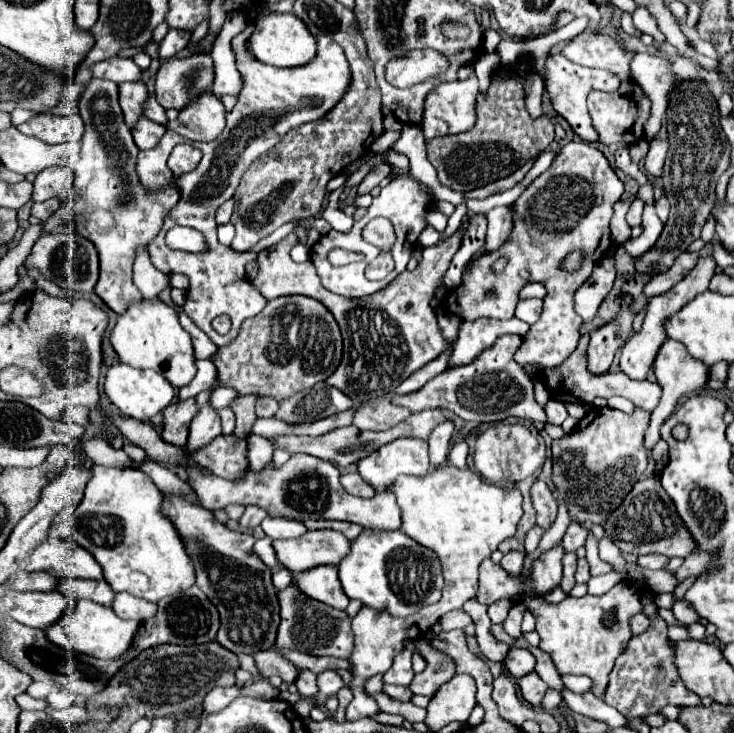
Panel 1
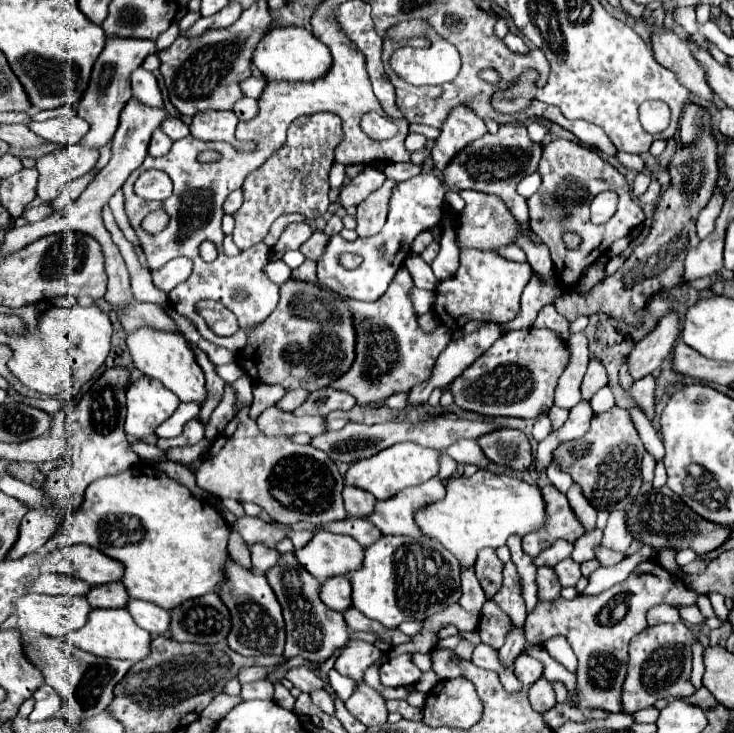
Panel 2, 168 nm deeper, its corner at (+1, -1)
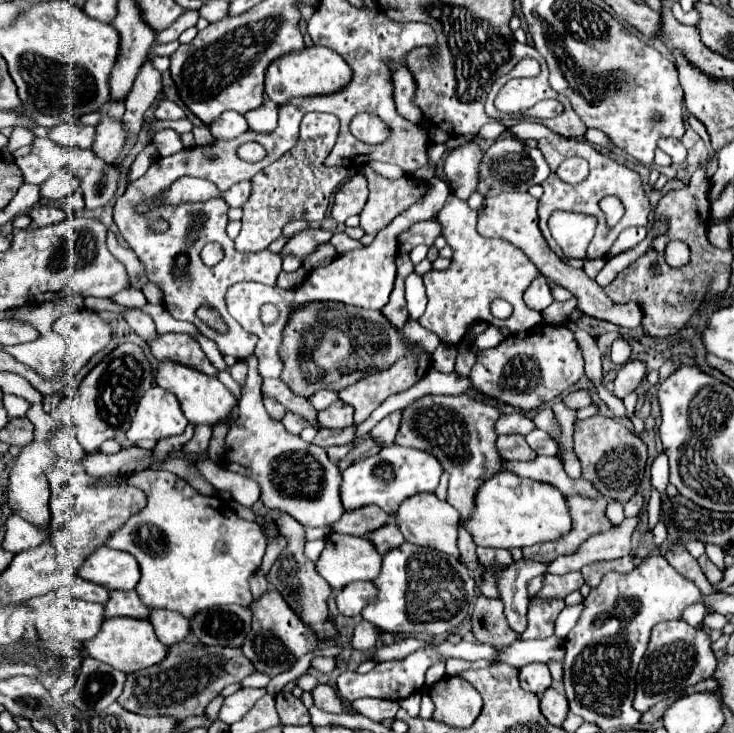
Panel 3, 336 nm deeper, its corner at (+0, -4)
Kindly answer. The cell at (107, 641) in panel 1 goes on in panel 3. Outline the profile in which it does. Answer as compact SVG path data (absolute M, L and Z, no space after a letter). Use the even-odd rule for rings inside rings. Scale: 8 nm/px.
M123 616L121 618L105 618L105 624L101 624L101 632L97 632L97 636L93 636L93 640L85 640L83 650L91 658L111 664L127 674L143 670L153 664L159 664L167 654L167 646L163 646L157 640L149 620L133 620L133 618L123 618Z

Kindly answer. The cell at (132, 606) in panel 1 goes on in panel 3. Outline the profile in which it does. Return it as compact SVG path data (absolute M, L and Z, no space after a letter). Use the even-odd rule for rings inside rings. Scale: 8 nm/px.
M151 610L153 616L149 616L149 622L153 624L153 630L157 634L157 640L165 646L173 646L177 642L183 642L189 636L189 620L173 610Z

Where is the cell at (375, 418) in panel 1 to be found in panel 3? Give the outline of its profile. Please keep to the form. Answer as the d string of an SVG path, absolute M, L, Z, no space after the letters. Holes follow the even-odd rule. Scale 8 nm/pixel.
M290 411L286 412L281 422L288 432L295 435L299 435L304 428L311 424L311 422L307 422L307 420L293 414Z

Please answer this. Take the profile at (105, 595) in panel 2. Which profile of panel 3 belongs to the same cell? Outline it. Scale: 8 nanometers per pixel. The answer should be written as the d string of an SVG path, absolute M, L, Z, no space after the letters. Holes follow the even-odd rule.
M113 590L113 592L109 592L109 600L105 604L105 618L111 618L111 616L147 618L149 608L139 600L135 590L129 590L129 592Z

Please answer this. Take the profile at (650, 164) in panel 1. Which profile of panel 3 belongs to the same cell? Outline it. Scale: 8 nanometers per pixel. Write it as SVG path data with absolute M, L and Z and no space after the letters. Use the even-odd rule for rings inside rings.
M665 138L665 140L659 140L659 148L663 152L667 152L675 164L681 164L685 158L687 158L687 150L685 146L681 144L681 140L677 138Z

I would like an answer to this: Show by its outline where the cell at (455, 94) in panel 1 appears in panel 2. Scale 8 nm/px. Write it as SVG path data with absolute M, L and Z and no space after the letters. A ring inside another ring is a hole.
M454 109L440 129L440 137L432 149L432 159L438 171L444 171L448 163L474 139L480 139L486 133L486 125L472 109Z

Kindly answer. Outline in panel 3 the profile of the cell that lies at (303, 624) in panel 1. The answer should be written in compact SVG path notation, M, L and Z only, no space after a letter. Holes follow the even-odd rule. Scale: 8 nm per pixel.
M281 514L277 518L277 524L281 528L281 532L287 536L287 546L285 550L279 554L279 558L275 560L275 564L271 566L271 570L267 572L267 580L273 588L277 588L281 592L281 596L285 596L285 602L289 604L289 608L293 608L297 612L297 616L301 616L301 620L305 620L305 626L313 628L315 636L317 636L317 648L321 648L327 642L337 642L339 640L339 630L335 626L335 622L329 616L329 608L327 608L327 600L331 596L331 588L329 584L315 572L315 566L309 558L305 558L303 554L303 536L305 536L305 528L293 520L287 514Z

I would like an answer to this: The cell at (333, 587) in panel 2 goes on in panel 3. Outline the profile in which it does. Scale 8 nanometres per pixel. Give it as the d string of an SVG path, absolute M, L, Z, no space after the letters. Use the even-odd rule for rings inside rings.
M353 582L347 584L341 592L337 592L337 608L343 616L359 614L369 602L375 600L375 586L373 582Z

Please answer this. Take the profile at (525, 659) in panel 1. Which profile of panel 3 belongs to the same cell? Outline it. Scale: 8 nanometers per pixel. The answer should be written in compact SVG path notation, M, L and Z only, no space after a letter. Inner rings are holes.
M527 664L519 670L521 688L533 694L541 694L551 686L551 674L547 664Z

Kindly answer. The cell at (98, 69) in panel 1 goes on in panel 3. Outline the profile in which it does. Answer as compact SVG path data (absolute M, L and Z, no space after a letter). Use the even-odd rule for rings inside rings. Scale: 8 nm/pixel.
M161 98L157 102L157 108L155 108L153 114L159 120L179 120L179 118L185 118L185 112L175 102L171 102L167 98Z

